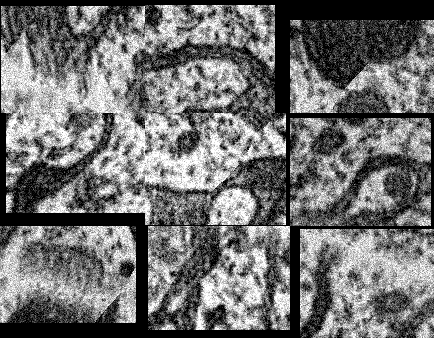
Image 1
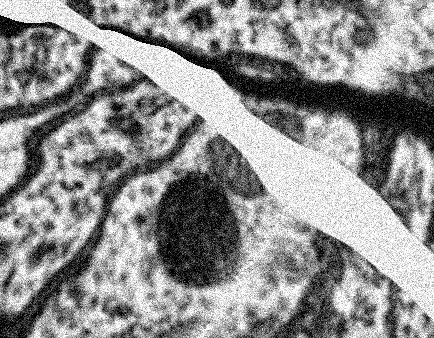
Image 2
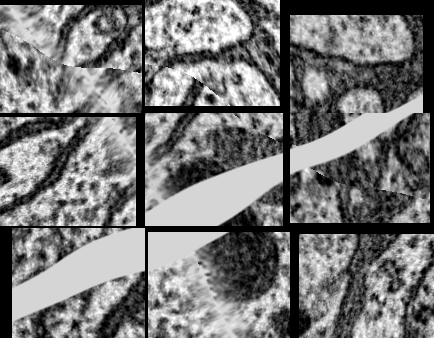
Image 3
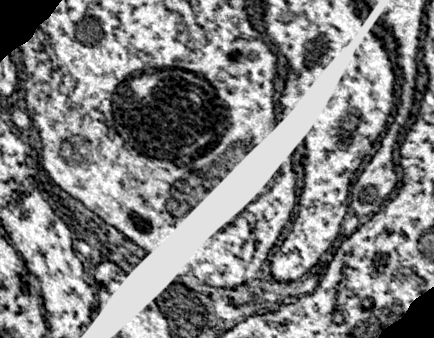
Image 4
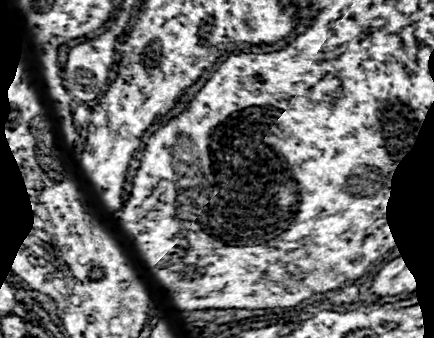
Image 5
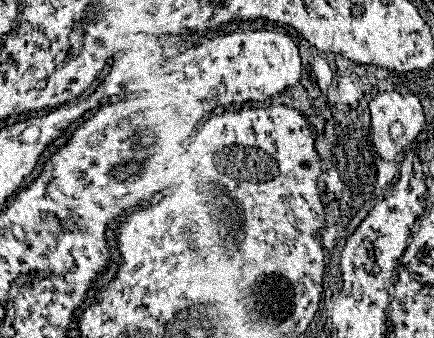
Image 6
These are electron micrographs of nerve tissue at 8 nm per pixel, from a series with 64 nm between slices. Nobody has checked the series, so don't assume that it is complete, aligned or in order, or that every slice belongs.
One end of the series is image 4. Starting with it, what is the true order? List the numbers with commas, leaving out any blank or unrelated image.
4, 5, 1, 2, 3, 6

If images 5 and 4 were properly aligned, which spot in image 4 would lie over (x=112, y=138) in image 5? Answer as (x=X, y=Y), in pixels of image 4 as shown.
(x=314, y=222)

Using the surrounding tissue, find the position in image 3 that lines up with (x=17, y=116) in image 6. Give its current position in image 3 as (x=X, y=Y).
(x=38, y=129)

